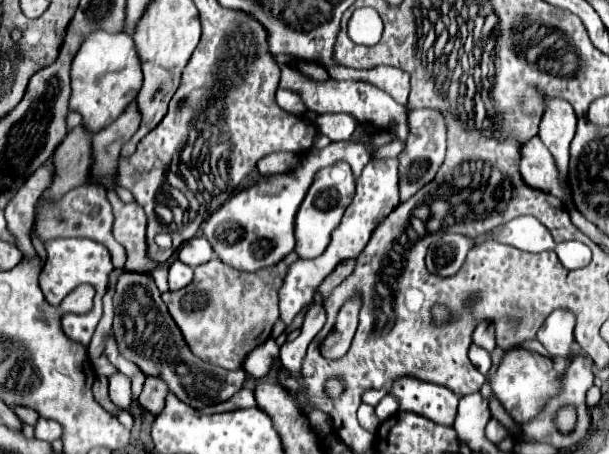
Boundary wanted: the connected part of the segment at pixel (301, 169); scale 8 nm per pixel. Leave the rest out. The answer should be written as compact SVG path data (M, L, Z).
M375 131L367 147L365 143L353 145L353 147L351 145L343 147L341 143L329 143L323 149L313 149L301 155L301 161L297 163L293 171L271 175L247 187L245 191L239 191L237 195L233 195L221 209L217 209L209 217L209 221L203 223L201 227L203 235L209 239L211 247L221 257L221 261L229 263L231 267L239 271L259 271L263 267L275 265L295 247L295 213L299 211L299 205L305 199L315 173L321 167L327 167L335 163L337 159L343 159L351 165L354 177L359 177L361 169L373 159L373 153L391 141L393 139L389 133Z

